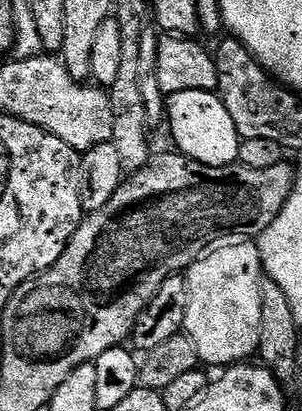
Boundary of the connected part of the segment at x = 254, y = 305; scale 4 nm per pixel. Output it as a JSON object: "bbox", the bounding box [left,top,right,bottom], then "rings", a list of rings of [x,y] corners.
{"bbox":[183,239,263,367],"rings":[[[251,239],[220,244],[204,253],[186,270],[187,310],[183,329],[193,347],[197,347],[197,355],[204,366],[230,367],[258,354],[261,331],[259,280],[263,276],[259,246]]]}

